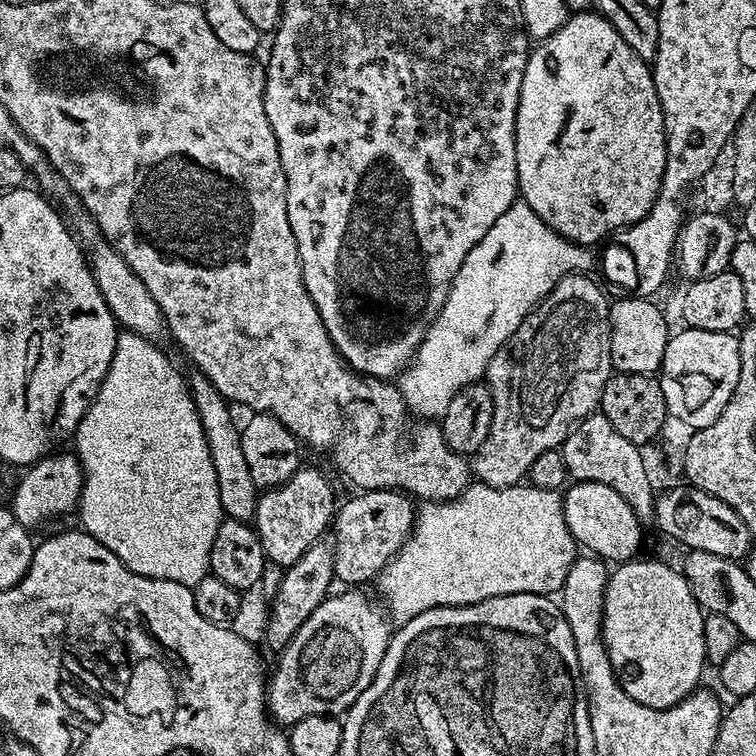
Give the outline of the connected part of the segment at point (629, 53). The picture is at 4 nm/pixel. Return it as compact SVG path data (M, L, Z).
M595 10L578 12L569 15L568 21L550 38L539 41L529 51L526 62L526 74L522 74L522 90L518 98L518 114L516 115L516 161L518 162L518 196L525 200L546 222L546 226L554 229L559 236L565 236L576 244L591 246L599 240L611 237L621 228L629 228L637 224L654 206L660 193L662 178L666 170L666 134L664 133L664 115L658 102L658 90L654 86L654 78L649 61L638 58L626 42L622 42L622 34L610 26L605 16Z

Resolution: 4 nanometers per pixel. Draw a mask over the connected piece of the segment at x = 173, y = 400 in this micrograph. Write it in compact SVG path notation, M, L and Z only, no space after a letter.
M124 330L116 337L114 358L110 362L106 378L74 433L74 441L76 440L74 453L80 460L81 470L84 472L78 513L80 512L80 520L84 523L81 524L83 531L87 532L99 547L110 550L112 555L117 556L134 574L142 574L155 580L178 582L193 589L198 582L202 582L204 576L209 575L208 563L210 550L214 546L214 534L218 534L218 526L221 520L225 519L225 515L222 502L218 502L218 478L214 478L214 462L210 458L206 434L202 430L202 422L192 401L189 381L180 377L179 370L168 361L167 354L162 349L155 348L156 346L153 341L136 332Z

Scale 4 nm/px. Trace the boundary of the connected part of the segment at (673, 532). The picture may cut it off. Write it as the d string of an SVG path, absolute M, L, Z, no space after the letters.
M691 486L672 488L656 500L656 524L672 540L685 544L688 550L706 550L706 554L718 554L724 560L743 561L754 544L746 522L713 496Z

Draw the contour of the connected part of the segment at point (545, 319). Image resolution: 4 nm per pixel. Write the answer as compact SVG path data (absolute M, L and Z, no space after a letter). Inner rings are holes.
M577 274L562 278L562 282L558 282L553 287L548 299L543 300L543 302L536 306L536 309L525 318L524 324L518 326L515 334L500 347L498 354L494 354L494 358L488 364L486 373L486 383L494 398L494 422L490 422L490 434L486 438L486 442L482 442L482 446L470 460L471 471L479 483L486 486L494 486L495 488L512 488L515 484L521 483L527 477L528 471L534 466L534 458L538 458L538 454L546 454L547 452L559 449L563 445L564 439L568 437L568 433L580 421L585 420L587 416L592 415L593 412L599 409L602 390L606 386L606 382L614 375L612 359L610 358L609 307L609 297L604 297L596 289L595 282L588 277L588 274Z

